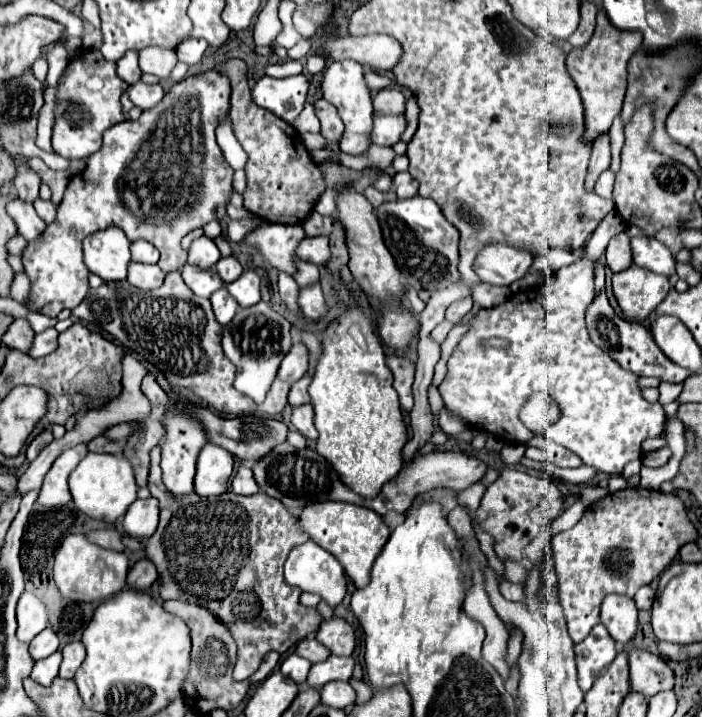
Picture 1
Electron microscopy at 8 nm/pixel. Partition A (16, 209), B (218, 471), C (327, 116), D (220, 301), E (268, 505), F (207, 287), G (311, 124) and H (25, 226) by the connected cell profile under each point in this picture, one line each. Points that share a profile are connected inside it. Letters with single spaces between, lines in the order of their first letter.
A H
B
C
D
E
F
G

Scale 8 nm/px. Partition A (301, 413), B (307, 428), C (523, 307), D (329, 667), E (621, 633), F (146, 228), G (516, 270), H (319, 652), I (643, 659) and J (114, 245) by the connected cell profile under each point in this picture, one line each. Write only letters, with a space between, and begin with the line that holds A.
A B
C
D
E
F
G
H
I
J

